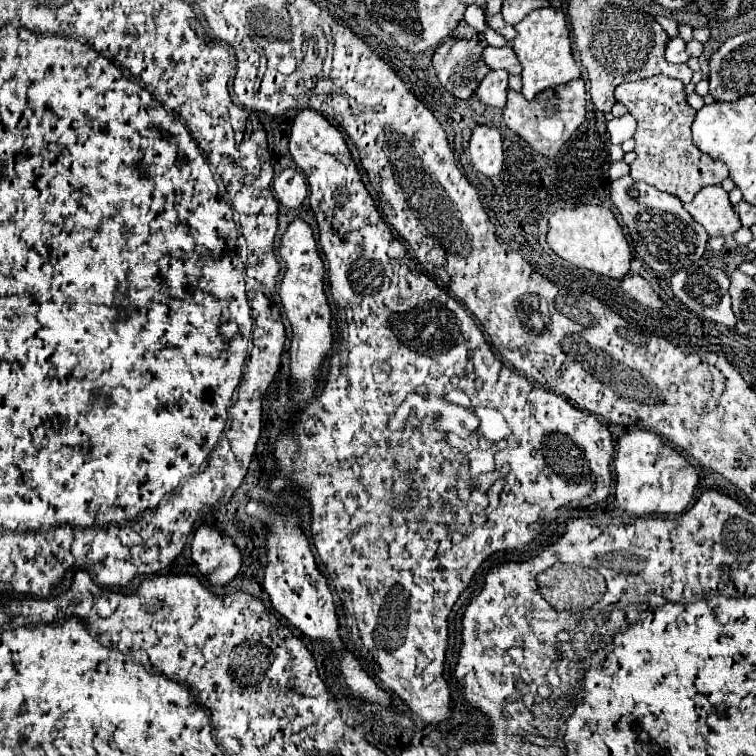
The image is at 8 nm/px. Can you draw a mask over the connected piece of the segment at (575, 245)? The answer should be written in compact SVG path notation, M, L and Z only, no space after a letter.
M579 206L575 210L557 210L549 218L547 244L557 256L579 268L605 274L609 278L621 280L629 272L631 250L623 236L623 230L615 214L605 206Z

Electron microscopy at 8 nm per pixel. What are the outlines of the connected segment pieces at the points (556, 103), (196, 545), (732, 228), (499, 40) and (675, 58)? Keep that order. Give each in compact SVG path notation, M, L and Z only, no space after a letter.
M581 78L567 82L565 86L557 86L555 90L549 90L541 94L541 98L535 98L531 102L523 94L509 90L503 120L509 120L509 126L517 126L517 136L529 146L527 152L545 154L545 158L555 158L565 146L565 142L573 136L573 132L585 122L586 102L585 82Z
M201 526L191 544L191 558L211 586L229 584L239 568L241 554L233 540L213 526Z
M705 186L685 210L699 222L709 236L729 236L741 228L739 214L729 202L729 194L719 186Z
M487 24L487 28L485 28L485 32L483 32L483 38L485 38L485 42L489 44L489 46L505 46L507 44L507 40L499 34L499 32L495 32L489 24Z
M677 36L677 38L671 38L669 40L667 50L665 50L665 58L671 64L681 64L681 62L687 62L691 56L689 56L689 52L685 48L685 42Z

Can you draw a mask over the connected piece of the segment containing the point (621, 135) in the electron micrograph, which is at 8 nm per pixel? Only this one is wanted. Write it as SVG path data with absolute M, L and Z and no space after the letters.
M625 114L621 118L613 118L607 128L609 128L609 134L611 134L611 142L613 144L623 144L625 140L633 138L635 134L635 118L631 114Z

